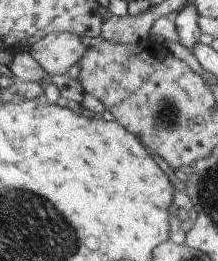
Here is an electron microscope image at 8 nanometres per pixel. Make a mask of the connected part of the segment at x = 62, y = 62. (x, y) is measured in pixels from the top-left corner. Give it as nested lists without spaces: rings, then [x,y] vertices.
[[[61,32],[42,37],[28,49],[28,53],[46,75],[52,77],[65,74],[70,66],[77,63],[83,46],[80,37]]]

